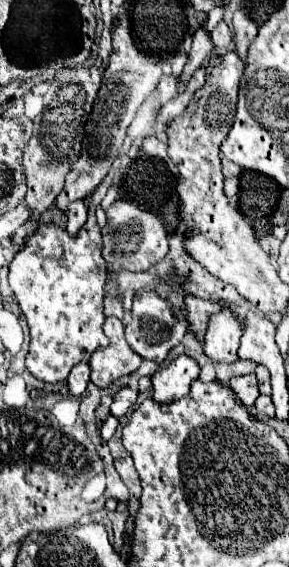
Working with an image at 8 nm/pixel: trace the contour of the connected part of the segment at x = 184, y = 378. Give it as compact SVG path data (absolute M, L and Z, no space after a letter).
M189 356L175 358L167 368L153 374L153 398L159 404L171 404L189 392L189 384L199 376L199 366Z

